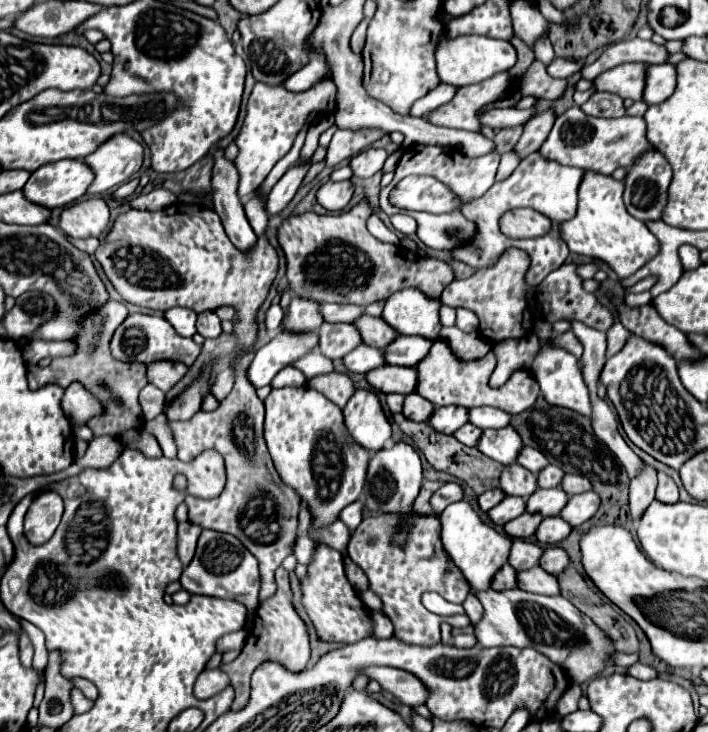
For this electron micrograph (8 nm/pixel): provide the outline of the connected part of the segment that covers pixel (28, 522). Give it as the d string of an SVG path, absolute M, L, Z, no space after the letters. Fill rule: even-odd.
M51 490L41 492L33 500L33 504L31 504L31 508L25 516L25 536L27 536L27 540L35 546L45 544L53 536L55 528L59 526L61 516L63 516L61 496L57 492L51 492Z

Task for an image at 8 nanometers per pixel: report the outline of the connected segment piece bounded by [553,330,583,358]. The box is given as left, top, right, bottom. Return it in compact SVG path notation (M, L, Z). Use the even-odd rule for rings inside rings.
M571 330L565 332L565 334L561 334L561 336L557 336L557 338L553 338L553 344L569 350L575 358L581 358L581 354L583 354L583 346L579 344L579 338Z

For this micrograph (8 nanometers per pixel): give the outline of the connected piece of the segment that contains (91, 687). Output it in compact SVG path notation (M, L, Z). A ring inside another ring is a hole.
M84 678L70 679L74 687L80 689L87 698L97 699L97 687L95 684Z

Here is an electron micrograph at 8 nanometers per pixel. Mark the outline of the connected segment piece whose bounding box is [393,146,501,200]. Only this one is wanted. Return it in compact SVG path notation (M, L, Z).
M411 146L411 148L403 150L401 162L399 162L397 170L395 170L393 184L399 184L401 178L411 176L411 174L433 176L433 178L441 180L443 184L447 184L455 194L459 194L461 198L469 200L469 198L483 196L483 192L487 192L495 184L495 174L497 174L499 160L501 160L501 156L497 152L489 152L489 154L479 156L479 158L469 158L469 156L463 156L463 152L457 152L455 148Z

